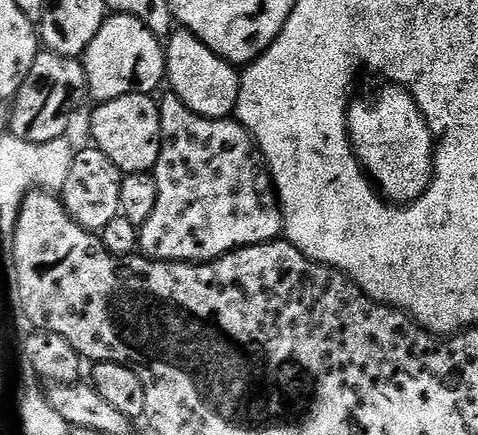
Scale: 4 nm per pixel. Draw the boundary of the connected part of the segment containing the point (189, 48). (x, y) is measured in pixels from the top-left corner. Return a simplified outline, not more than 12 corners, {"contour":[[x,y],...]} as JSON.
{"contour":[[186,30],[165,40],[166,83],[193,114],[228,119],[236,65]]}

